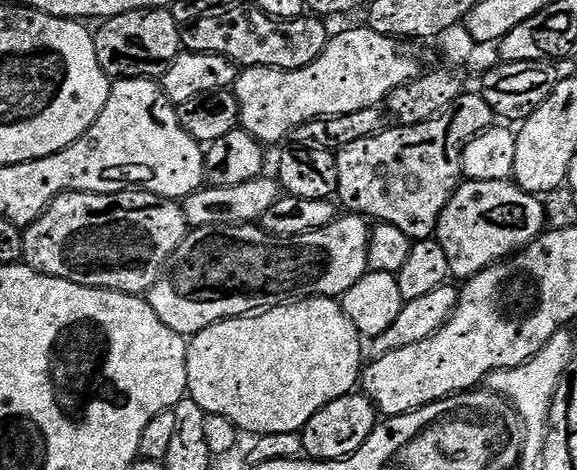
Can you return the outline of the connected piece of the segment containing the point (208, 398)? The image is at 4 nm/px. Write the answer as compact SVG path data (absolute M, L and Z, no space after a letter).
M301 298L295 302L273 306L251 316L226 318L223 322L215 322L213 326L206 327L202 332L191 335L188 342L188 394L204 409L205 414L226 416L226 420L233 422L237 430L245 435L259 436L262 434L277 434L278 432L294 434L303 431L305 424L319 410L326 408L326 404L351 394L357 389L362 378L360 342L362 343L362 335L358 332L358 328L354 328L350 316L346 316L343 305L334 298Z

